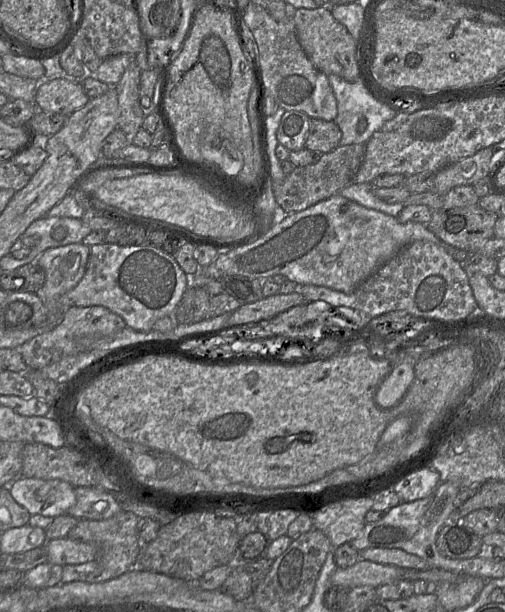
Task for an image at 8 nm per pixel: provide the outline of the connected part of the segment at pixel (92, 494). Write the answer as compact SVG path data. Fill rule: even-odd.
M81 486L74 488L76 502L67 514L77 519L105 520L122 511L119 503L107 493L111 491L97 491Z

